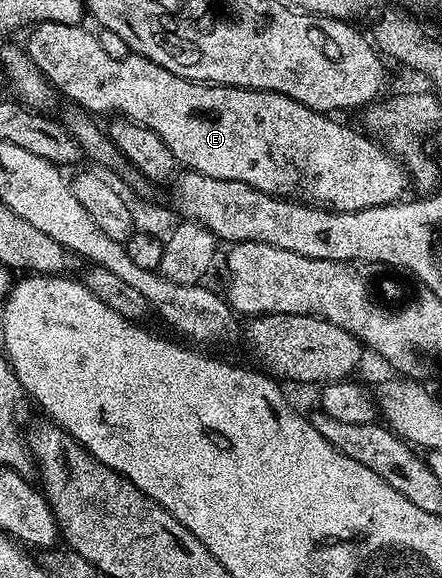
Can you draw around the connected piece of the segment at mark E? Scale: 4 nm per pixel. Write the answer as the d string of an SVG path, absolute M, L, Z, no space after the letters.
M47 20L38 23L34 28L37 29L30 34L29 44L27 43L29 57L35 62L37 68L45 75L46 80L49 81L50 85L56 91L58 88L63 95L77 103L74 105L78 109L90 114L113 112L109 114L116 114L118 117L133 120L136 124L142 124L151 130L155 130L155 134L159 134L159 138L163 138L163 142L167 142L167 146L171 150L173 157L177 160L178 165L184 166L186 169L207 174L213 178L247 182L247 186L255 186L255 190L263 190L272 196L282 198L298 196L304 198L306 201L312 202L314 205L328 206L330 209L339 212L358 212L364 208L374 208L375 206L383 206L384 204L396 204L408 193L405 191L408 190L409 184L411 185L411 176L404 163L398 157L394 156L392 152L382 147L376 139L370 138L364 131L361 131L362 133L356 132L355 129L348 128L345 124L340 124L339 121L333 120L337 118L334 118L332 115L311 110L307 106L303 106L299 102L295 102L278 92L260 92L254 88L228 88L225 84L203 84L199 80L179 78L179 74L171 74L171 70L163 70L163 66L159 66L155 62L151 62L147 58L136 54L130 54L123 58L111 58L103 50L100 39L94 34L92 36L85 29L85 26L81 24L64 24L63 22L51 22Z

